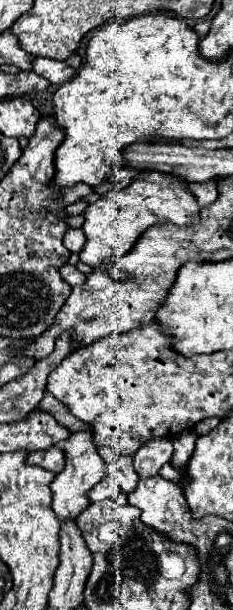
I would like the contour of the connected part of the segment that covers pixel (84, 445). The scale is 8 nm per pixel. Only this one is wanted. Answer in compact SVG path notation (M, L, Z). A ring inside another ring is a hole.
M89 431L73 433L69 439L59 441L57 445L63 447L67 463L65 463L65 469L61 473L57 473L55 481L51 483L51 493L53 493L51 507L53 507L53 513L57 515L59 521L67 521L67 519L77 519L79 513L87 509L87 505L89 505L87 493L103 479L103 475L107 473L107 465L99 457Z

